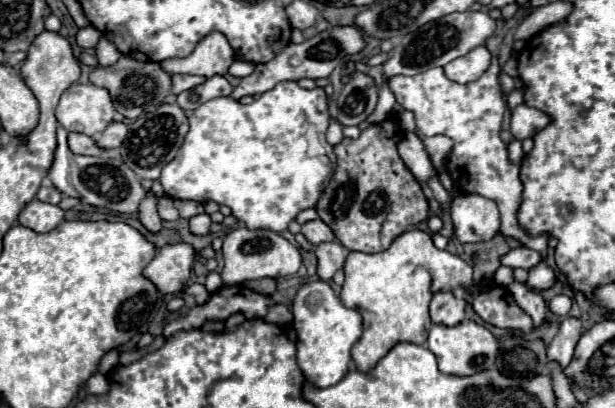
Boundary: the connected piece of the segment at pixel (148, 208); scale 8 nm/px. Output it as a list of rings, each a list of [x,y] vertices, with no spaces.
[[[149,192],[147,198],[141,202],[139,220],[141,220],[141,224],[143,224],[149,232],[153,232],[153,234],[161,232],[161,228],[163,228],[163,222],[161,222],[161,218],[159,218],[159,214],[157,214],[157,200],[155,200],[155,196],[153,196],[151,192]]]

